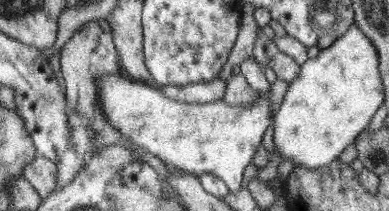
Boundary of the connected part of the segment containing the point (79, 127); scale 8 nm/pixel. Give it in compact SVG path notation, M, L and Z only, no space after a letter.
M106 18L100 20L100 27L102 27L102 35L100 35L100 45L106 47L106 53L102 55L100 63L88 63L92 61L92 57L96 57L98 51L98 43L96 43L96 35L86 35L90 33L90 29L80 26L72 38L70 38L61 49L61 71L65 79L65 96L69 102L69 115L71 117L71 124L73 125L73 144L71 144L70 151L66 152L62 160L58 162L58 183L57 189L64 188L72 183L74 177L79 174L79 171L84 168L84 157L86 146L90 148L94 145L98 147L106 147L108 145L123 145L126 149L131 149L137 157L142 158L142 162L158 170L159 174L168 175L172 173L171 167L162 163L159 157L150 153L146 148L142 149L138 144L131 142L129 139L123 138L123 135L109 122L105 113L101 108L101 101L98 95L98 81L96 77L104 73L121 73L120 57L116 45L113 43L113 33L110 31L110 24Z

